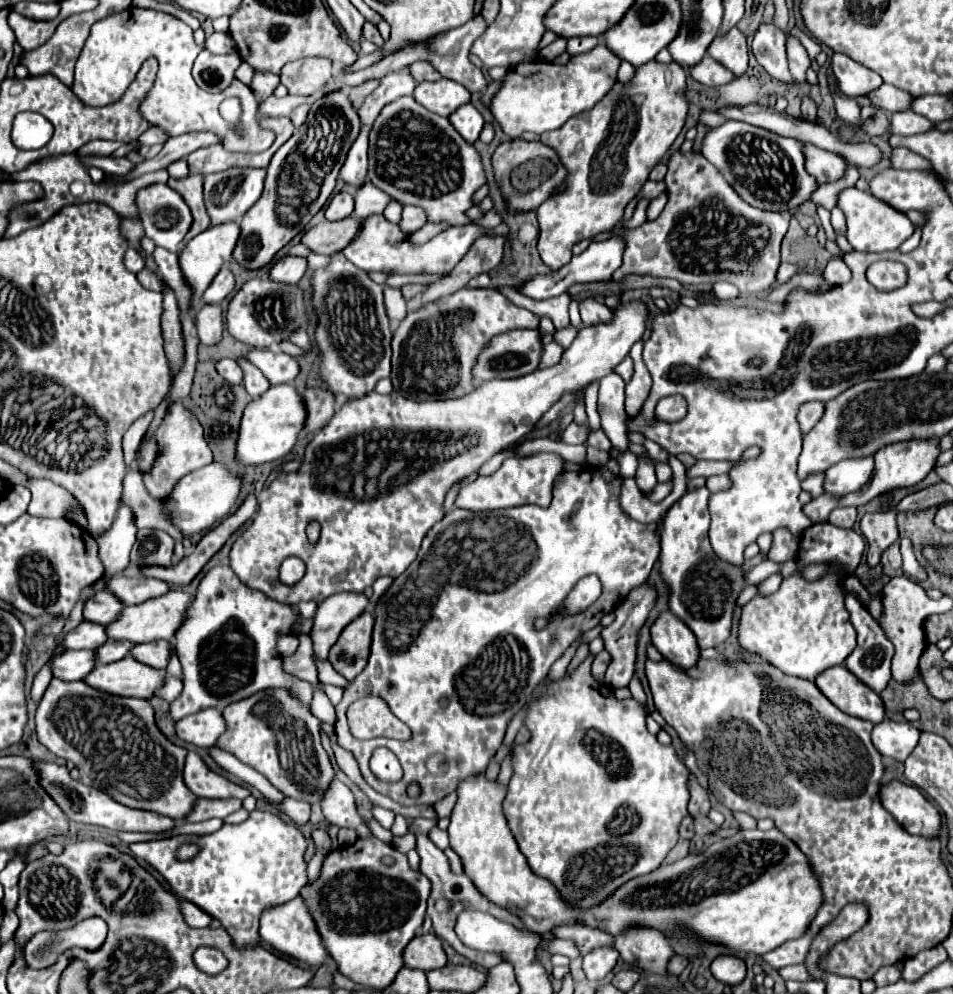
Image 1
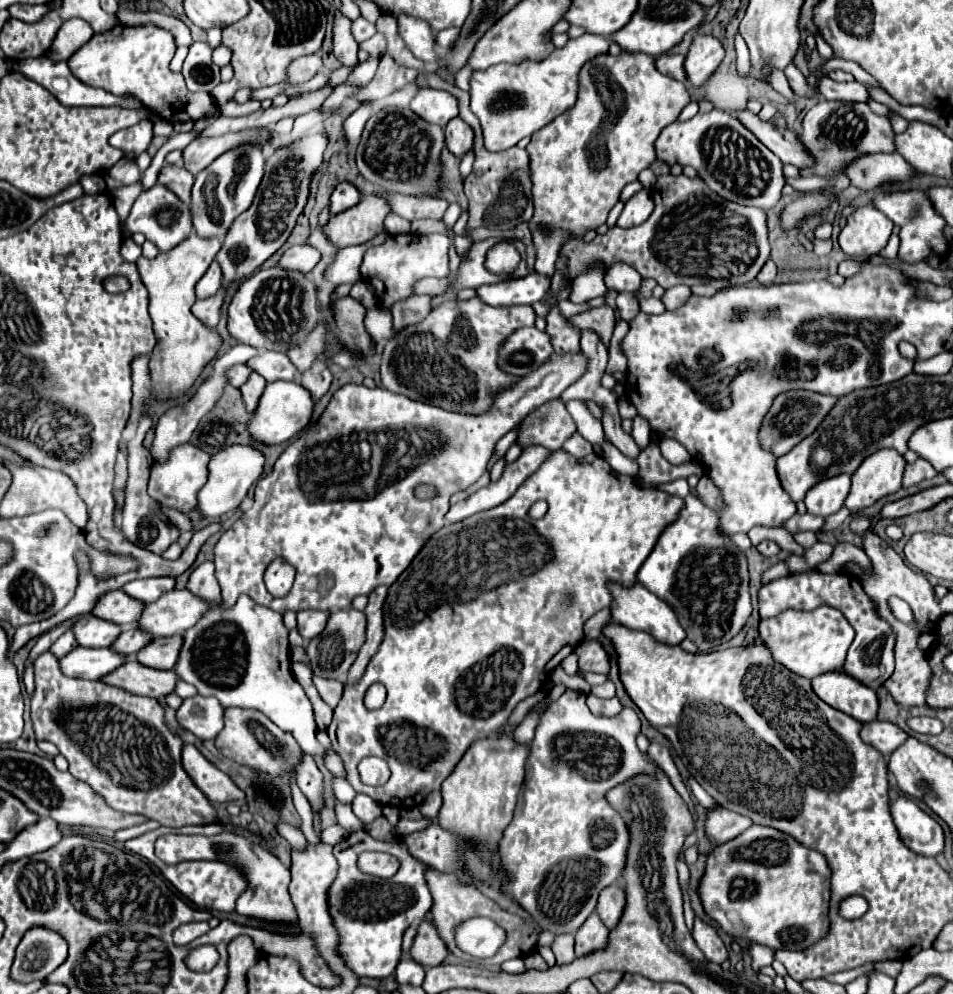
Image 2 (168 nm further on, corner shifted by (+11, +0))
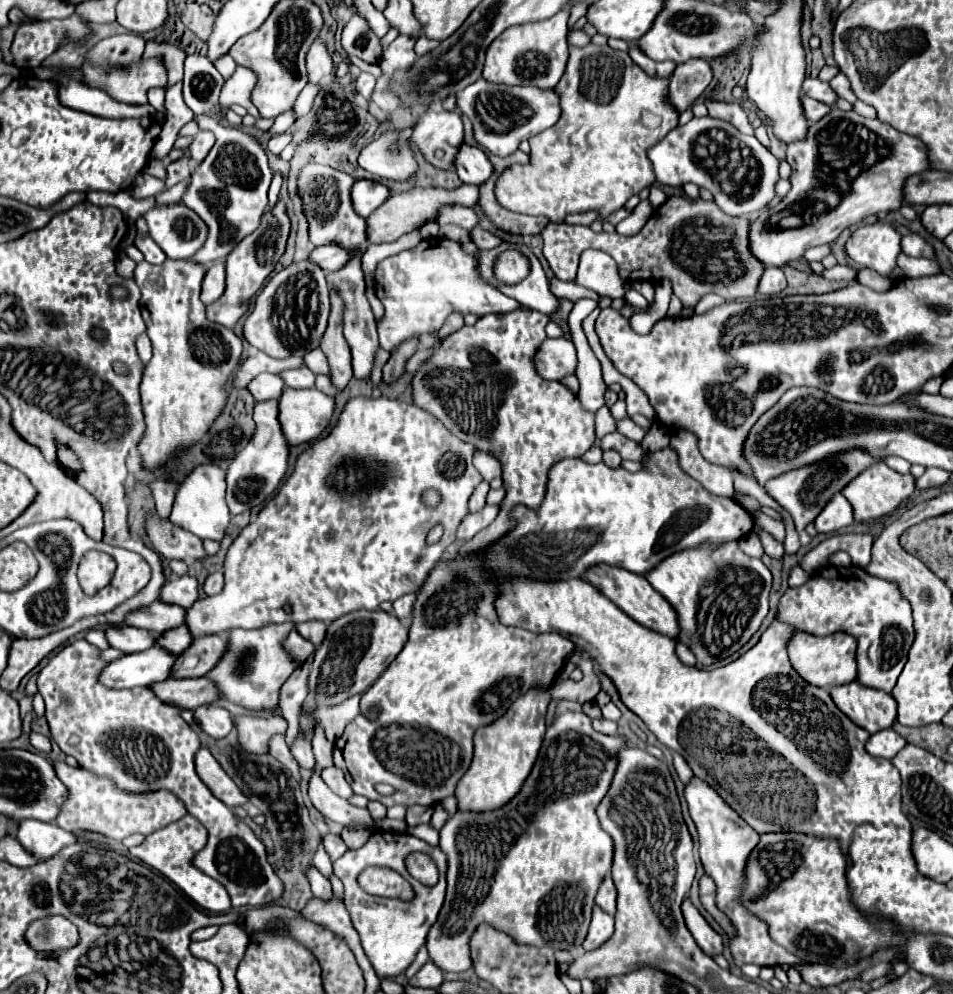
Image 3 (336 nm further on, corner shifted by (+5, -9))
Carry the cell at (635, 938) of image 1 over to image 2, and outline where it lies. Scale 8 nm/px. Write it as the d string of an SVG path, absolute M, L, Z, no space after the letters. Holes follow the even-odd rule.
M611 884L609 888L605 888L599 894L599 902L597 902L597 914L601 916L603 924L613 930L617 926L617 920L621 920L621 910L625 908L625 892L617 886Z

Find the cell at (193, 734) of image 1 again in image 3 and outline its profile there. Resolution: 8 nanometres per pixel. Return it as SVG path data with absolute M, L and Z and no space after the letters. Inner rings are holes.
M209 705L209 707L197 707L195 709L195 719L201 725L201 729L211 735L213 739L221 739L225 735L229 735L229 731L233 729L233 715L217 705Z

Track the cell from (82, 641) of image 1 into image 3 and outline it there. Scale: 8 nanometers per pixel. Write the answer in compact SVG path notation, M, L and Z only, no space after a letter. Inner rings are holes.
M129 625L109 627L107 639L115 649L121 649L125 653L137 653L137 651L145 651L157 645L157 635L153 631L137 629Z

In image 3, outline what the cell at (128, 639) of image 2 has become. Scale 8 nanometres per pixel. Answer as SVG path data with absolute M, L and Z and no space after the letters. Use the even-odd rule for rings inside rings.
M183 625L177 629L169 629L165 633L159 635L159 647L171 651L171 653L183 653L183 649L187 649L193 641L191 631Z

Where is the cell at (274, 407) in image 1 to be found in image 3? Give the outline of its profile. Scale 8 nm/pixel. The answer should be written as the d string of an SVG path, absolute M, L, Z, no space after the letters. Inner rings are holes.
M287 387L279 397L279 421L291 445L317 439L327 429L333 411L335 399L317 389Z

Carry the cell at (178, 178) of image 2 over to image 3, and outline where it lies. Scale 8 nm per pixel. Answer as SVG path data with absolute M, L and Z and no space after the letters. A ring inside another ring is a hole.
M183 155L181 159L177 161L171 161L167 165L167 187L173 187L177 185L179 181L187 181L191 175L191 159L187 155Z

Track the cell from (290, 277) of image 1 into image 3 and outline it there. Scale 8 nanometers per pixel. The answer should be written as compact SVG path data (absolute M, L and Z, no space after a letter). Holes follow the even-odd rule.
M323 245L317 247L309 259L325 271L339 271L343 265L347 265L347 259L351 259L351 251L343 245Z

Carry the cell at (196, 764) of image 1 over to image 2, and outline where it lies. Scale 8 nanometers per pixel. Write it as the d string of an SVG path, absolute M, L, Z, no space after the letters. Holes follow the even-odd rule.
M183 746L183 768L211 804L245 800L245 792L237 788L227 774L217 770L195 746Z

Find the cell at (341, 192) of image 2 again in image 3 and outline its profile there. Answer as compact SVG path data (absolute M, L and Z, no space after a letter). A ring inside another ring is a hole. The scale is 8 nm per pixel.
M369 179L357 181L351 191L353 207L361 217L369 217L379 205L383 205L383 201L387 201L389 195L391 195L389 187L377 181L369 181Z

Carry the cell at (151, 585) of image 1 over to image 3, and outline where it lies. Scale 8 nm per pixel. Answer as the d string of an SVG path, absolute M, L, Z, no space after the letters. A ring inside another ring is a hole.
M189 575L173 577L173 581L163 585L161 589L161 601L165 603L191 607L197 599L199 599L199 583L195 577L189 577Z

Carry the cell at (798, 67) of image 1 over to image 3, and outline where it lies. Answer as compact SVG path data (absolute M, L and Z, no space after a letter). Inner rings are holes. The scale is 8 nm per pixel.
M801 97L801 101L803 101L803 109L805 109L805 117L811 121L811 123L815 123L815 121L819 121L819 119L823 119L829 111L831 111L831 107L829 105L823 105L823 103L819 103L819 101L815 101L815 99L809 99L809 97Z

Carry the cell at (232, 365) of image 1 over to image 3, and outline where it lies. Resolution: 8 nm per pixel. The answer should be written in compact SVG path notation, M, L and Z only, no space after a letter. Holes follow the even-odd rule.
M261 373L259 377L255 377L249 387L251 395L257 399L257 401L269 401L269 399L279 399L283 389L285 389L285 383L281 381L279 375L271 375L271 373Z

